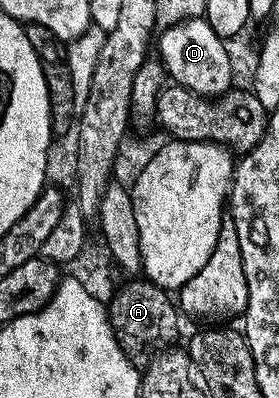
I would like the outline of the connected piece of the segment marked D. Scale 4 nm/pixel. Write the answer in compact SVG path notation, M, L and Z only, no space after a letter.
M200 17L198 19L187 19L185 22L175 23L171 27L164 28L160 32L160 34L162 34L160 39L159 39L159 36L157 39L157 45L158 45L158 41L159 41L159 52L157 52L157 53L158 53L158 56L160 57L160 60L162 61L162 63L164 65L164 70L166 71L166 74L170 78L171 78L171 76L173 77L172 82L174 84L177 84L178 86L181 86L181 87L185 87L185 88L189 89L190 91L193 91L193 92L197 93L198 95L205 96L207 98L215 98L218 95L223 95L224 92L226 92L232 88L232 85L234 84L234 83L232 83L232 81L233 81L233 63L231 61L231 57L230 57L229 51L227 49L228 44L222 38L220 38L220 36L217 33L214 33L212 27L208 25L206 18Z

